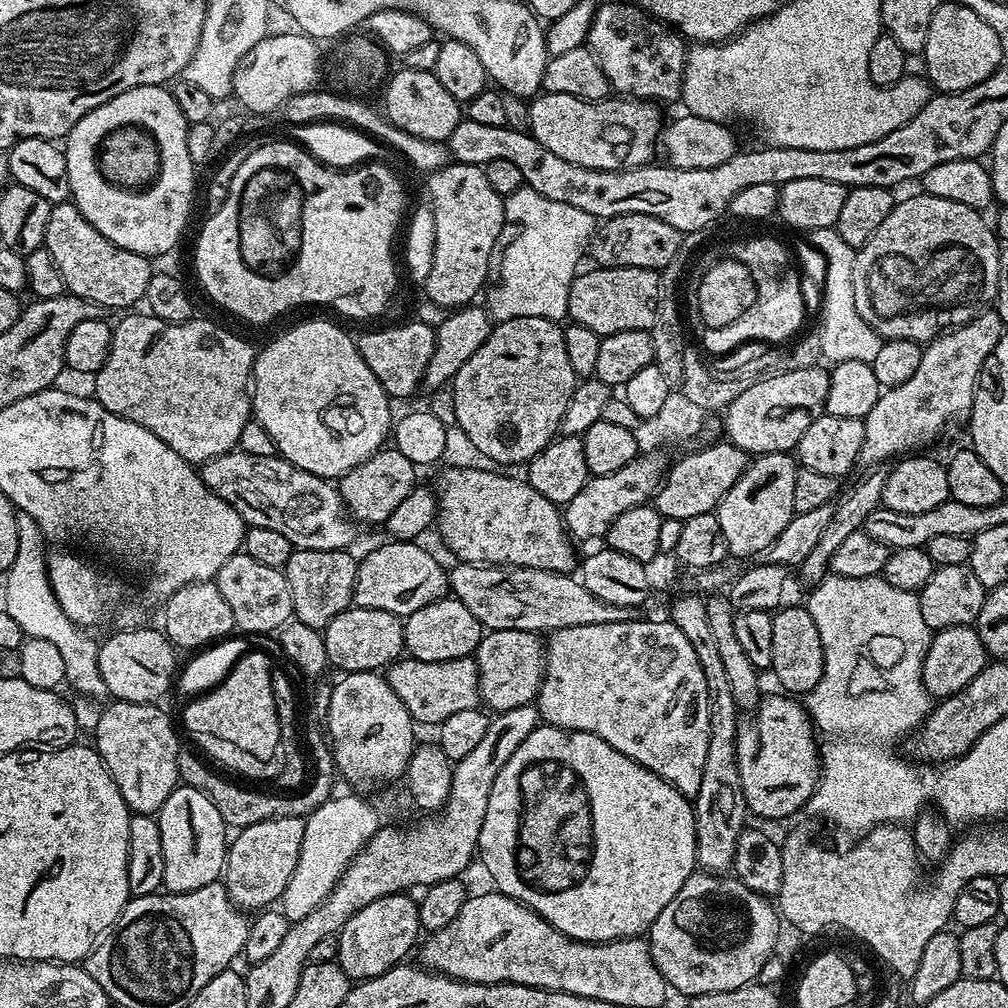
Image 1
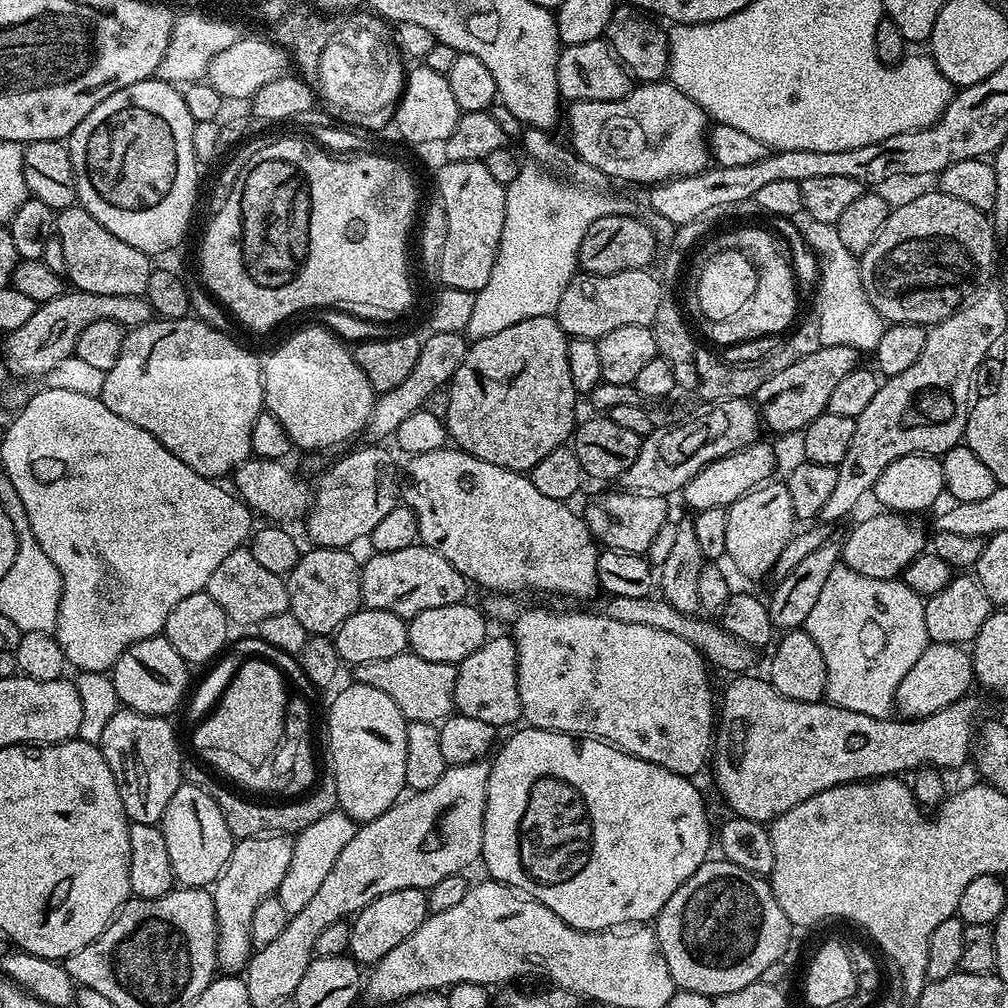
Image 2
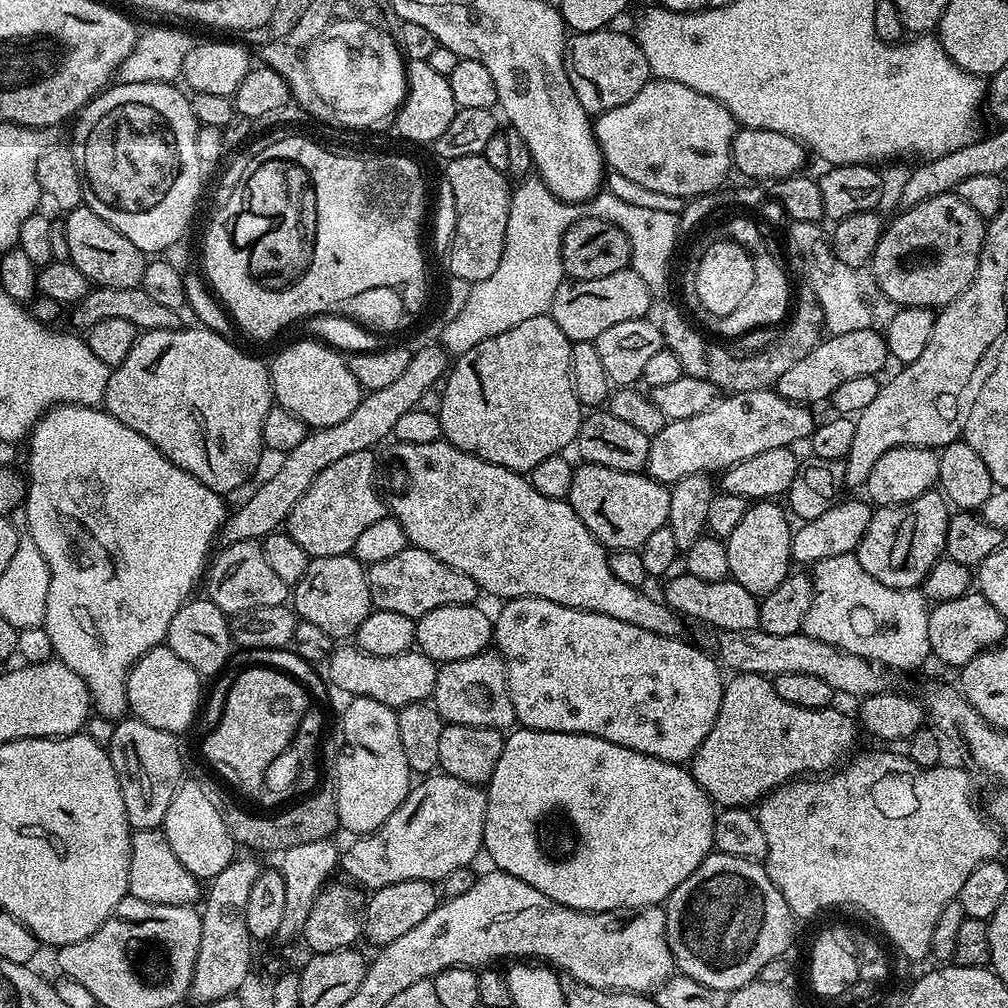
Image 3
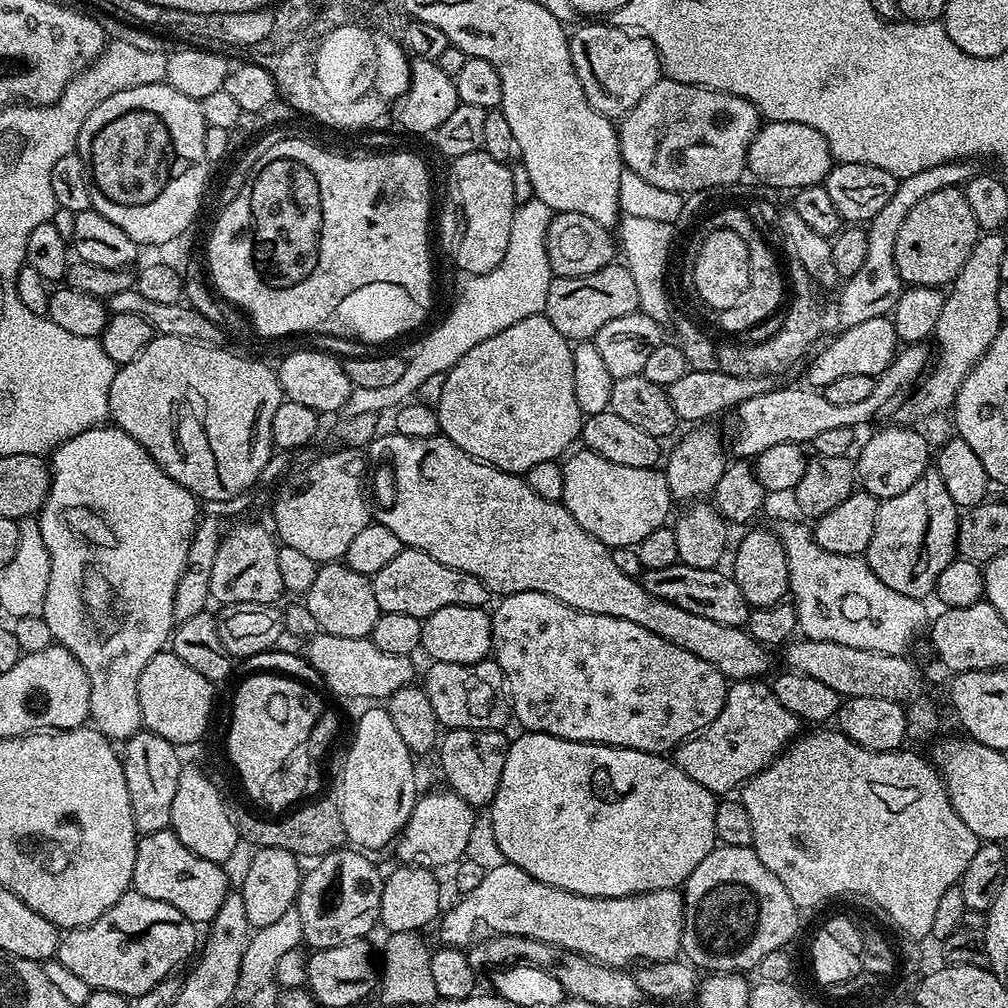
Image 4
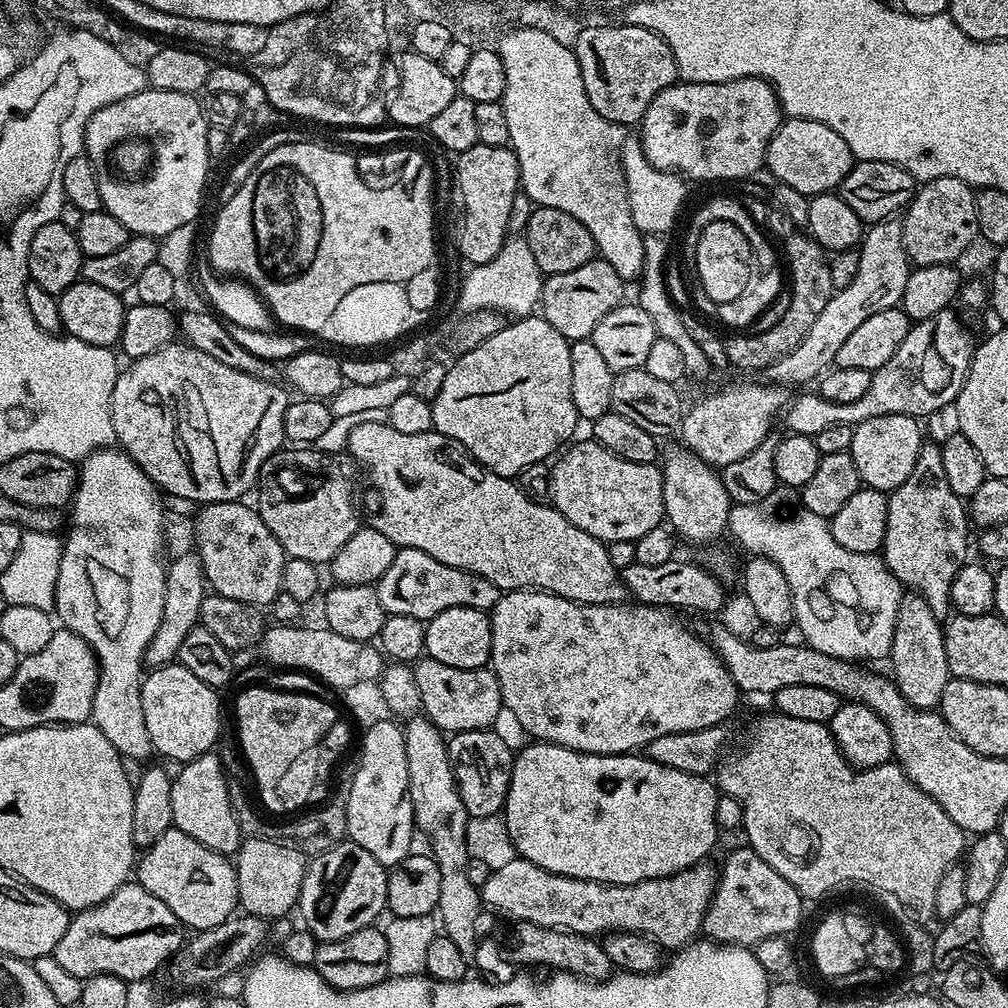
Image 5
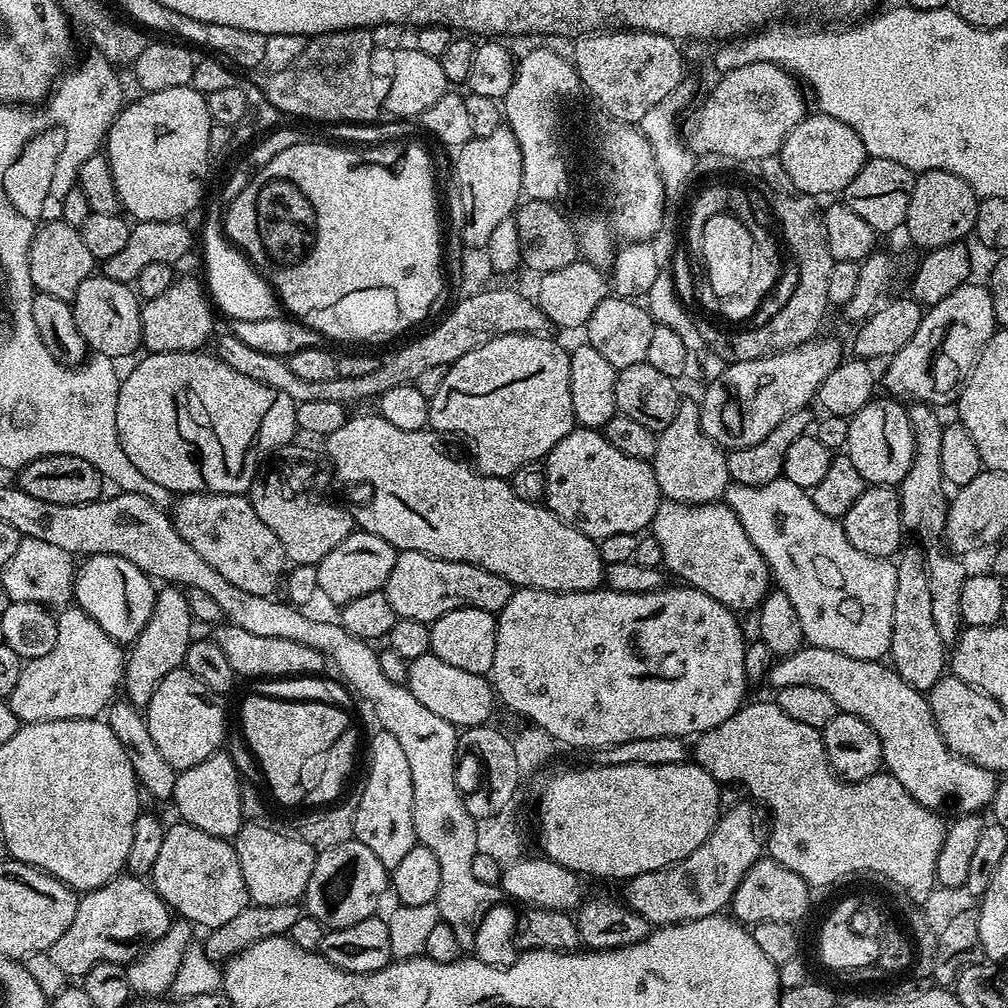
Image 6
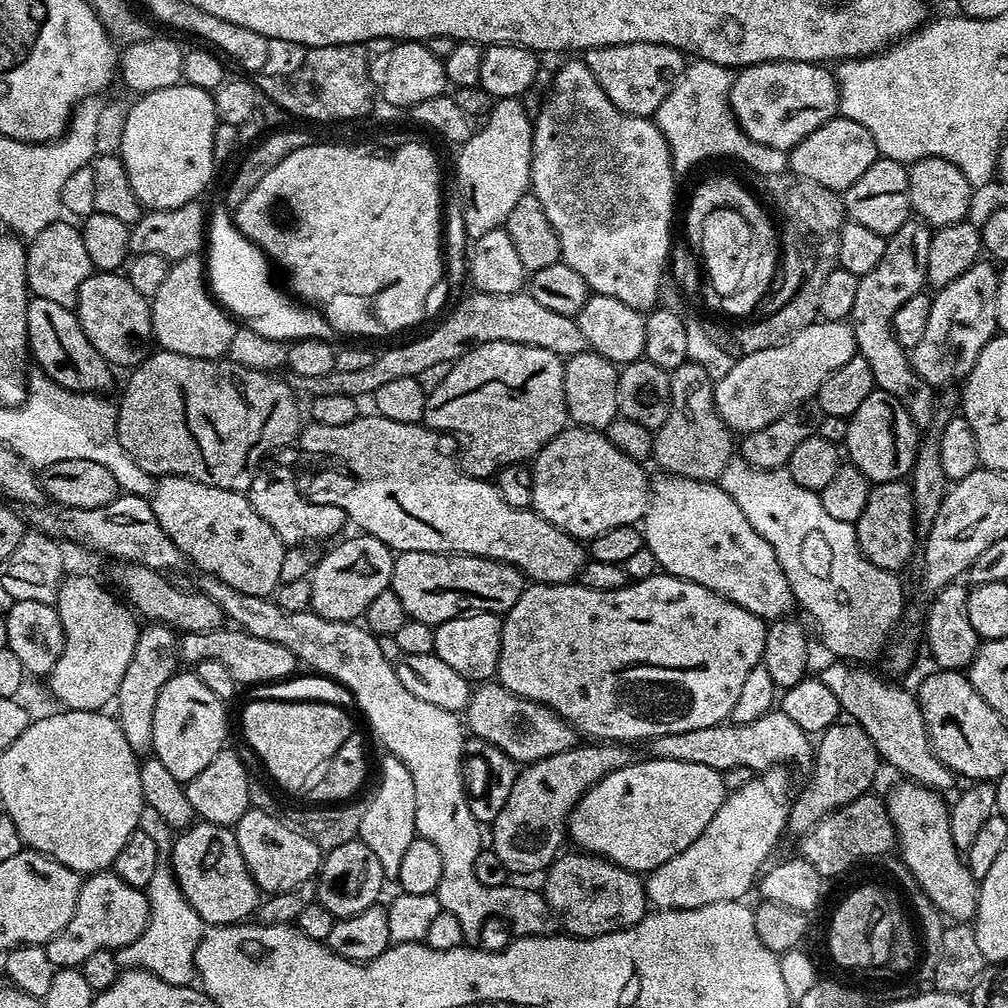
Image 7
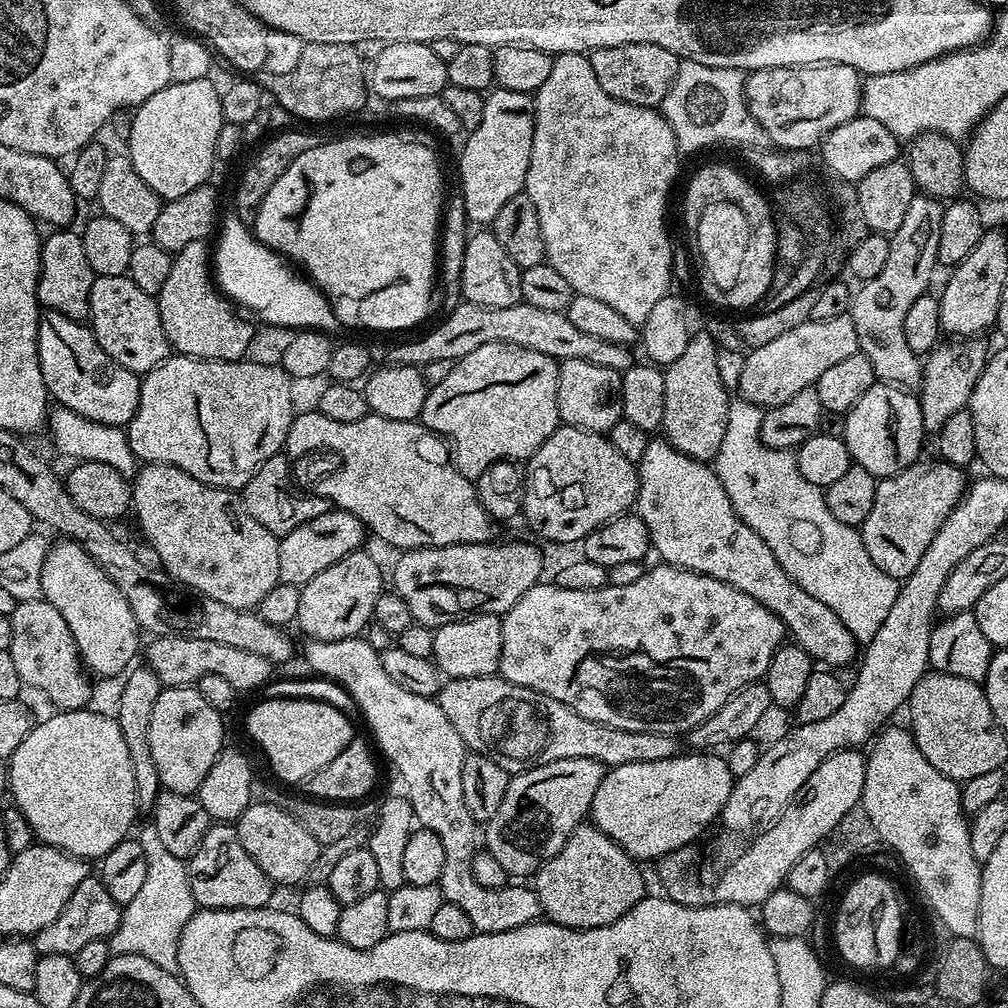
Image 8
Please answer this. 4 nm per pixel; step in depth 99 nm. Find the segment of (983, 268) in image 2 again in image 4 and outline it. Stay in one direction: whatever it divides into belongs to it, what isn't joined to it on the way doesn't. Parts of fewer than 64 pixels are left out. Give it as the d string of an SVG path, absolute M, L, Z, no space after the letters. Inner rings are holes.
M960 188L938 190L938 194L922 198L922 202L906 214L906 222L902 222L902 230L898 230L898 242L894 242L894 260L900 279L908 286L951 285L981 235L974 210L970 210L970 202L966 202Z

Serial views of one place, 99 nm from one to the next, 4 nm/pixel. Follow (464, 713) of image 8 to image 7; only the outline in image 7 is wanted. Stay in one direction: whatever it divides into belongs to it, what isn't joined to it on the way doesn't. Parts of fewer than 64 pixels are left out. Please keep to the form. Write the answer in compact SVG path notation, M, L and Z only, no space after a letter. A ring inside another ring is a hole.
M499 682L481 683L473 691L466 709L466 728L475 739L498 746L498 750L524 766L531 764L533 760L570 750L578 744L576 729L557 712L544 704L527 700L506 690ZM773 710L745 724L721 722L702 730L682 730L682 734L655 736L650 748L651 755L657 760L698 762L698 766L710 766L721 774L728 774L731 768L749 768L749 773L763 774L777 766L804 764L807 760L809 763L814 744L808 740L811 740L809 733L804 732L802 726L786 718L784 712Z

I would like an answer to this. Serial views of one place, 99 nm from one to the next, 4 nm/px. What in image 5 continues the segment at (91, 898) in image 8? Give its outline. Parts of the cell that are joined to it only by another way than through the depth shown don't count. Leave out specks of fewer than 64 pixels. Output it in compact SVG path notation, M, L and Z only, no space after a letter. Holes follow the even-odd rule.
M129 882L114 890L114 894L98 906L75 913L54 955L56 961L79 980L86 981L98 974L114 974L114 978L131 982L154 977L185 943L186 929L174 910L170 910L162 898L154 898L154 894L139 882Z

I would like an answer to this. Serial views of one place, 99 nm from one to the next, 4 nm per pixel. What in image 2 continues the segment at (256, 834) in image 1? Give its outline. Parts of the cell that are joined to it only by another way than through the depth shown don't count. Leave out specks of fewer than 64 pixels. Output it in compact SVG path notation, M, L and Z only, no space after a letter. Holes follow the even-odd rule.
M265 834L236 840L226 866L220 871L220 877L211 885L216 919L216 962L225 973L239 973L247 965L248 957L254 951L250 938L250 922L254 919L254 906L258 906L258 902L262 902L267 896L276 895L276 891L282 886L282 878L286 878L286 870L290 870L292 842L293 837L288 834Z

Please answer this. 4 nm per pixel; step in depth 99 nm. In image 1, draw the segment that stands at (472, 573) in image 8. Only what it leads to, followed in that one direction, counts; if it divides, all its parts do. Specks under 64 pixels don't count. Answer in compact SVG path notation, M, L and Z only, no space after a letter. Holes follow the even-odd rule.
M392 540L373 552L359 557L352 603L358 608L386 610L406 618L430 602L445 599L449 595L448 572L426 549L423 543Z

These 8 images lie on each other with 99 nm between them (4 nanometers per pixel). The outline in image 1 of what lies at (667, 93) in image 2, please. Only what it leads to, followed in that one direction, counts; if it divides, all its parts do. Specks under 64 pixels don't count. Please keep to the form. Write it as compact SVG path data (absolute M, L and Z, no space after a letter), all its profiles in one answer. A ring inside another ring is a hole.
M544 92L528 104L527 131L546 150L566 158L566 162L578 162L590 170L618 170L642 168L653 163L662 136L660 112L650 100L609 98L607 100L583 100L574 94Z

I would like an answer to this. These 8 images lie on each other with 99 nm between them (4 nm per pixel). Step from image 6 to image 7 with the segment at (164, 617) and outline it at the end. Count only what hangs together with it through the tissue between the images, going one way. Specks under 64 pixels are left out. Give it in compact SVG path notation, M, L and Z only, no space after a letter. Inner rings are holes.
M148 622L138 634L138 642L134 646L134 655L130 658L130 666L126 666L126 674L122 677L122 686L118 686L114 701L114 718L120 724L122 734L126 734L126 742L130 742L130 750L138 754L152 752L154 738L154 706L158 702L158 690L170 682L170 678L178 671L178 636L165 624Z

